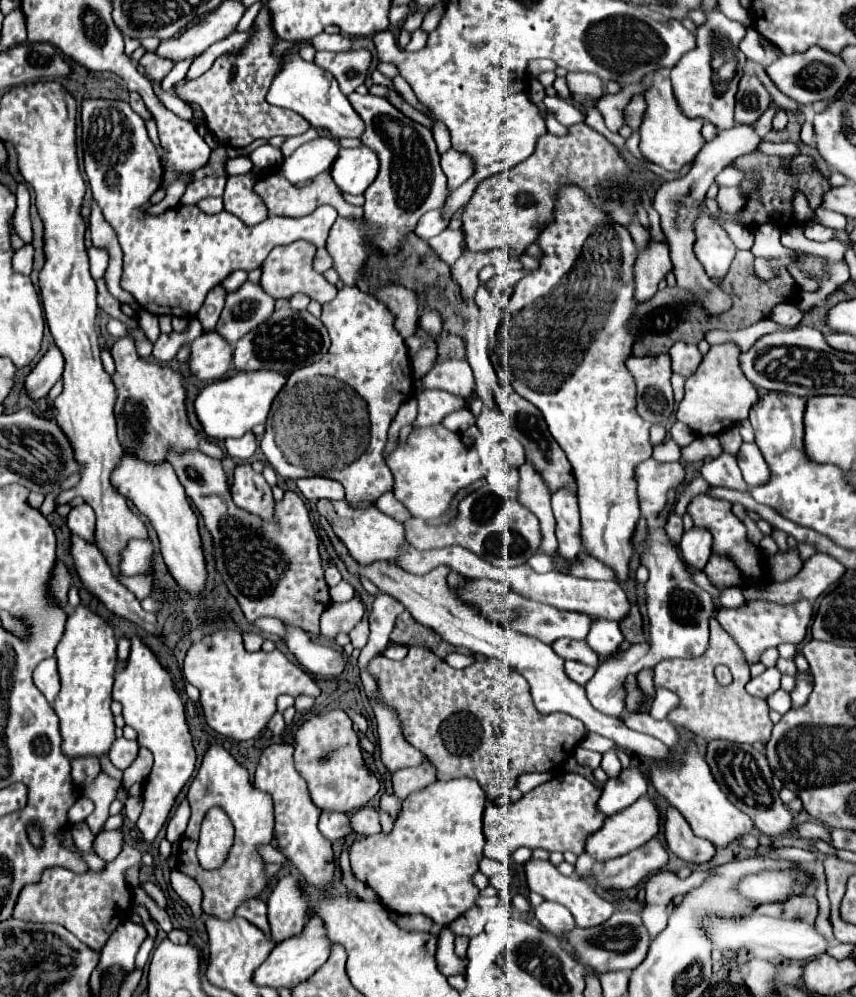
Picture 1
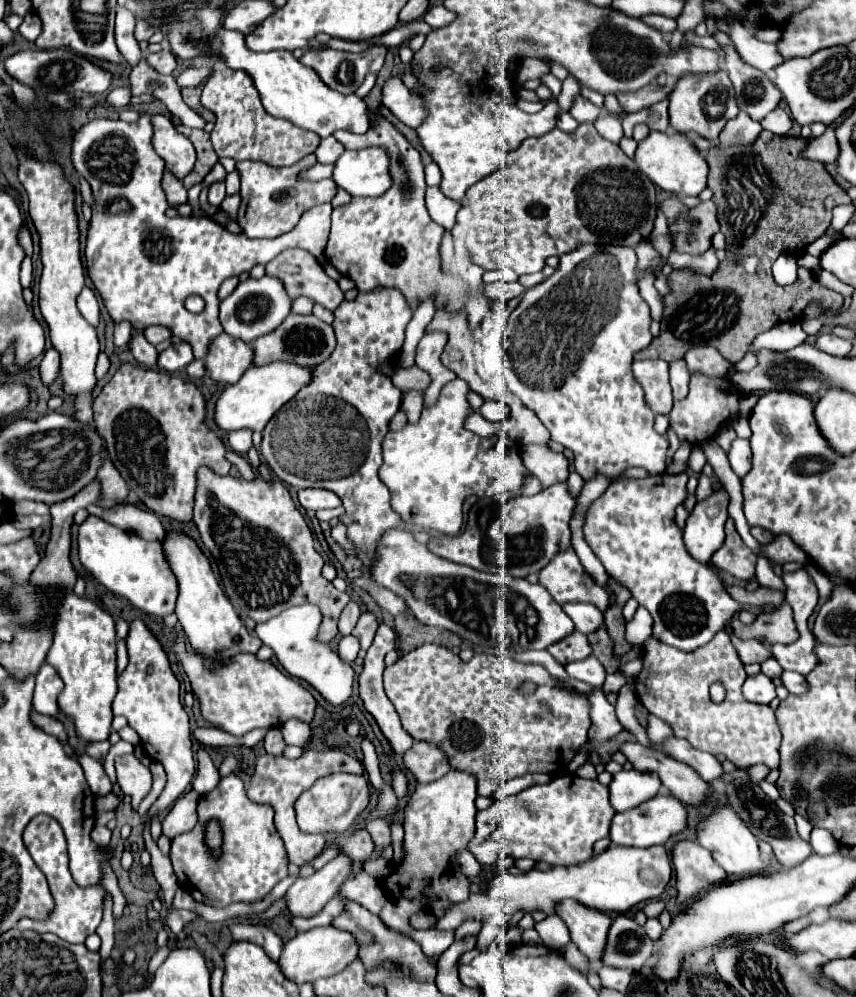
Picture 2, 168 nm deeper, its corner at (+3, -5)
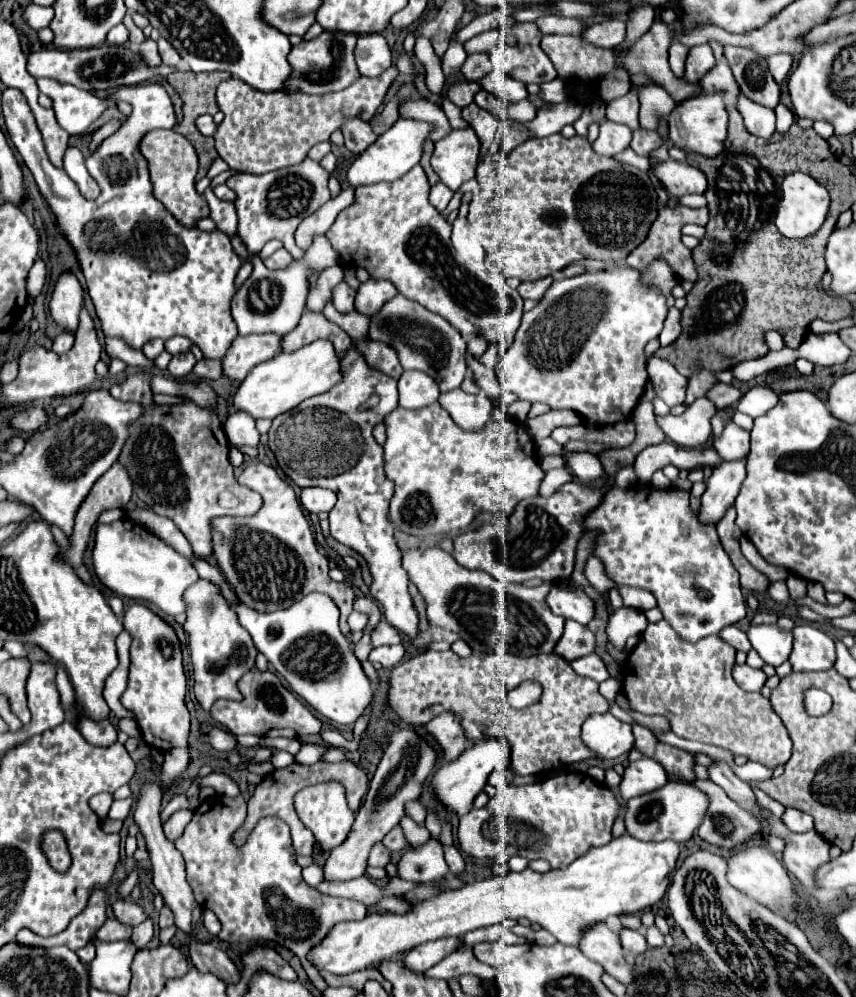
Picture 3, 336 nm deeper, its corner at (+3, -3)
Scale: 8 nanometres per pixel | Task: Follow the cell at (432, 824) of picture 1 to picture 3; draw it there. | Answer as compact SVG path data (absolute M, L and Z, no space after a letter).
M494 737L494 739L482 739L478 743L474 743L474 747L468 747L460 757L456 757L454 761L448 761L448 763L442 763L430 785L434 789L434 795L448 807L452 809L454 813L458 815L464 815L470 811L476 795L484 789L486 781L488 781L488 775L496 769L496 761L508 761L510 759L510 745L508 741L504 741L504 737Z

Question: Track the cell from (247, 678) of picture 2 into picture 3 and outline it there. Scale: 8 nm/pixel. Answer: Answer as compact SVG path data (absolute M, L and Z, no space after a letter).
M256 667L248 671L240 681L238 689L244 695L244 701L228 701L220 699L210 709L210 717L216 721L216 725L228 729L230 733L238 735L256 735L256 737L286 737L286 739L304 739L314 737L322 729L322 721L312 715L310 709L294 695L290 693L278 679L278 675L270 671L258 671Z

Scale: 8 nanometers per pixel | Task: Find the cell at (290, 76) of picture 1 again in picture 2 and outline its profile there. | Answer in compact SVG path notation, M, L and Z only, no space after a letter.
M184 3L180 7L180 11L176 13L176 17L168 19L166 23L160 25L160 31L164 35L168 35L168 41L170 41L170 47L174 51L174 55L178 55L180 59L186 59L186 61L192 61L192 59L198 59L202 55L214 55L214 53L220 53L224 55L226 59L226 65L232 67L232 69L244 69L252 81L254 81L254 87L258 89L260 93L260 99L262 99L262 105L264 109L272 115L272 117L282 117L282 119L288 119L292 121L294 125L302 127L302 129L308 129L308 131L314 131L318 133L320 137L328 137L332 135L334 131L338 129L346 129L346 131L356 131L356 133L364 133L368 129L368 107L366 103L356 97L356 95L340 95L336 91L332 91L318 75L316 71L312 71L312 67L304 67L290 51L268 51L268 53L254 53L246 47L244 43L244 35L240 35L238 31L224 31L222 27L222 9L220 7L210 7L210 5L196 5L196 3Z

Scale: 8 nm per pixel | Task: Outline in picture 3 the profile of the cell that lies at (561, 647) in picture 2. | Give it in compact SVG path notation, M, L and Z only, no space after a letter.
M566 621L564 635L560 637L554 651L560 657L564 657L566 661L574 661L578 657L590 655L594 651L594 647L596 647L594 633L586 625L580 625L576 621Z

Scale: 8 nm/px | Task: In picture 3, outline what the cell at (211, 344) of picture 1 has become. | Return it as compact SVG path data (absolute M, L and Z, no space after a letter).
M248 335L236 337L230 345L226 357L222 359L224 375L232 381L244 381L252 367L272 359L280 351L280 335Z

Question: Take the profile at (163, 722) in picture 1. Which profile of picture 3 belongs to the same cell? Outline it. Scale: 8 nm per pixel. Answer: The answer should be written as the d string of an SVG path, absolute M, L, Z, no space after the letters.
M134 603L126 609L122 625L124 631L132 635L128 687L120 697L122 705L136 715L142 739L148 743L148 747L160 751L188 747L190 713L184 705L188 683L182 665L182 647L176 631L142 603Z

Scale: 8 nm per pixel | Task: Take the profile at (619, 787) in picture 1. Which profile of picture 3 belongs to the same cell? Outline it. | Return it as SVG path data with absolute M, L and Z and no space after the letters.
M642 757L626 765L620 783L620 795L624 797L624 801L628 801L632 797L656 791L666 783L668 773L662 769L662 765L650 757Z

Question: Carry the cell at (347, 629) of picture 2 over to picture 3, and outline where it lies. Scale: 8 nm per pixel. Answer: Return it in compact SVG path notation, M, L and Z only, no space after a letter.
M352 611L348 617L348 625L352 631L362 631L366 627L366 623L368 623L368 615L364 615L364 613Z

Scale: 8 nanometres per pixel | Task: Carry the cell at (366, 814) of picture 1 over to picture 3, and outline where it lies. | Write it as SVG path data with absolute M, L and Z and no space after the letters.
M400 827L392 829L392 833L388 833L382 843L384 843L384 847L388 851L404 851L408 847L408 841L406 841L406 837L404 837L404 833L402 833Z

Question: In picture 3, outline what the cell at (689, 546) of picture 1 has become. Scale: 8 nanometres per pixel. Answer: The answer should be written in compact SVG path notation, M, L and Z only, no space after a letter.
M746 459L740 461L722 461L714 467L714 473L706 481L706 493L702 495L700 505L700 521L716 523L726 513L728 507L734 505L734 499L740 491L740 485L746 477Z

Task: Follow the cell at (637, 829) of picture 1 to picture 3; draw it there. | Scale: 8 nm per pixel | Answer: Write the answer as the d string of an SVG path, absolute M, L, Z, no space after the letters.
M668 781L664 787L628 801L626 829L632 837L640 841L672 839L676 843L682 843L696 833L696 829L700 827L700 821L704 819L706 809L708 809L708 795L702 793L694 783Z

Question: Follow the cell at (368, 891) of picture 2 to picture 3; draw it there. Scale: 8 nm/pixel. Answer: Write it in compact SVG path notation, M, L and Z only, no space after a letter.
M214 795L206 799L196 811L192 821L188 823L184 835L174 843L176 849L182 853L184 863L186 863L186 875L188 883L194 891L194 897L200 907L210 909L216 913L216 917L222 923L222 929L218 933L218 939L228 941L228 943L276 943L288 951L292 951L304 971L314 979L318 975L316 967L308 961L308 953L324 941L324 935L328 935L328 929L340 921L354 921L354 919L364 919L366 917L366 905L360 901L352 899L342 899L342 897L330 897L330 895L320 895L314 887L306 885L302 879L302 869L296 863L296 853L292 849L292 839L290 839L290 829L282 819L276 817L264 817L258 821L256 829L252 831L250 839L246 841L244 847L236 847L232 843L232 833L242 827L246 819L246 801L242 795L236 799L224 797L224 795Z

